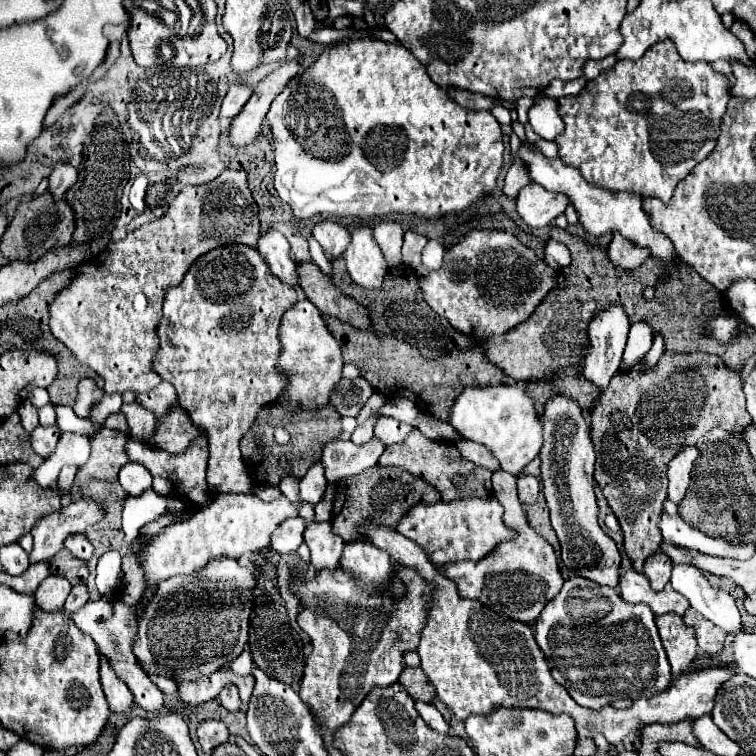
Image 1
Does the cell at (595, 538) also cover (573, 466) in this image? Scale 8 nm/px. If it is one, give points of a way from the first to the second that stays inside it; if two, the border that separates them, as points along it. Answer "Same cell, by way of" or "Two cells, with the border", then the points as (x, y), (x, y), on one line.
Same cell, by way of (586, 522)

